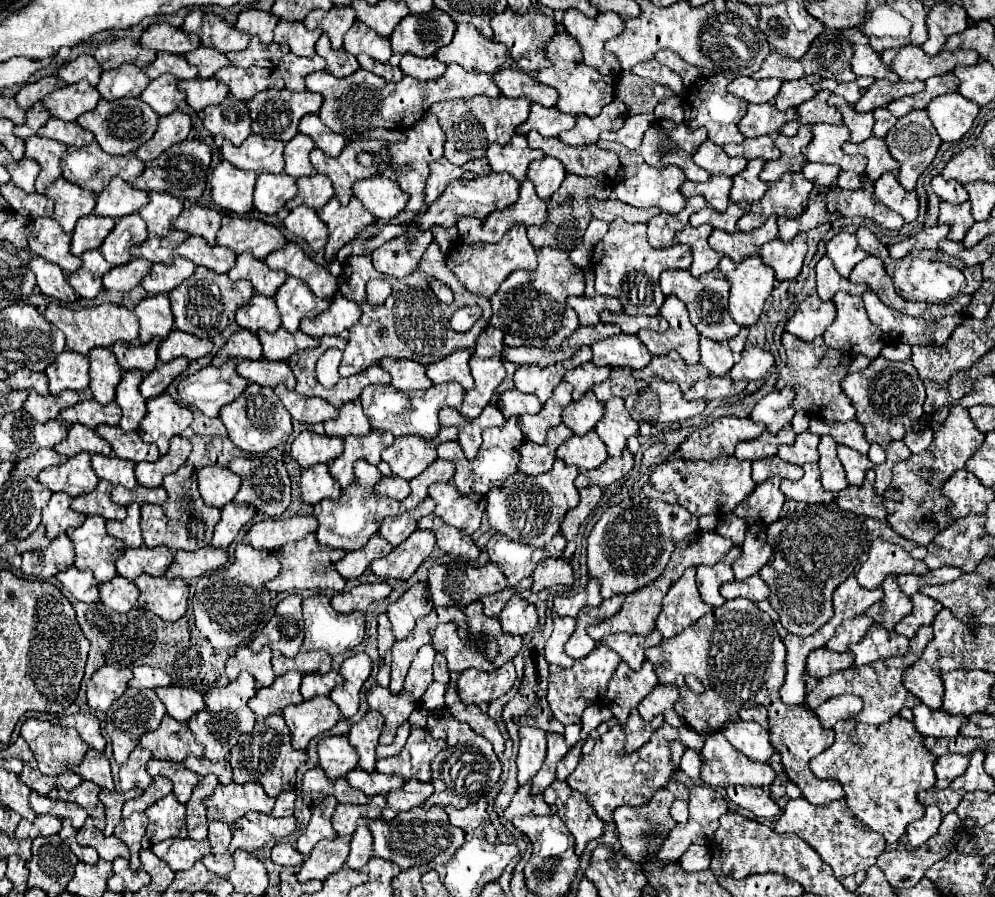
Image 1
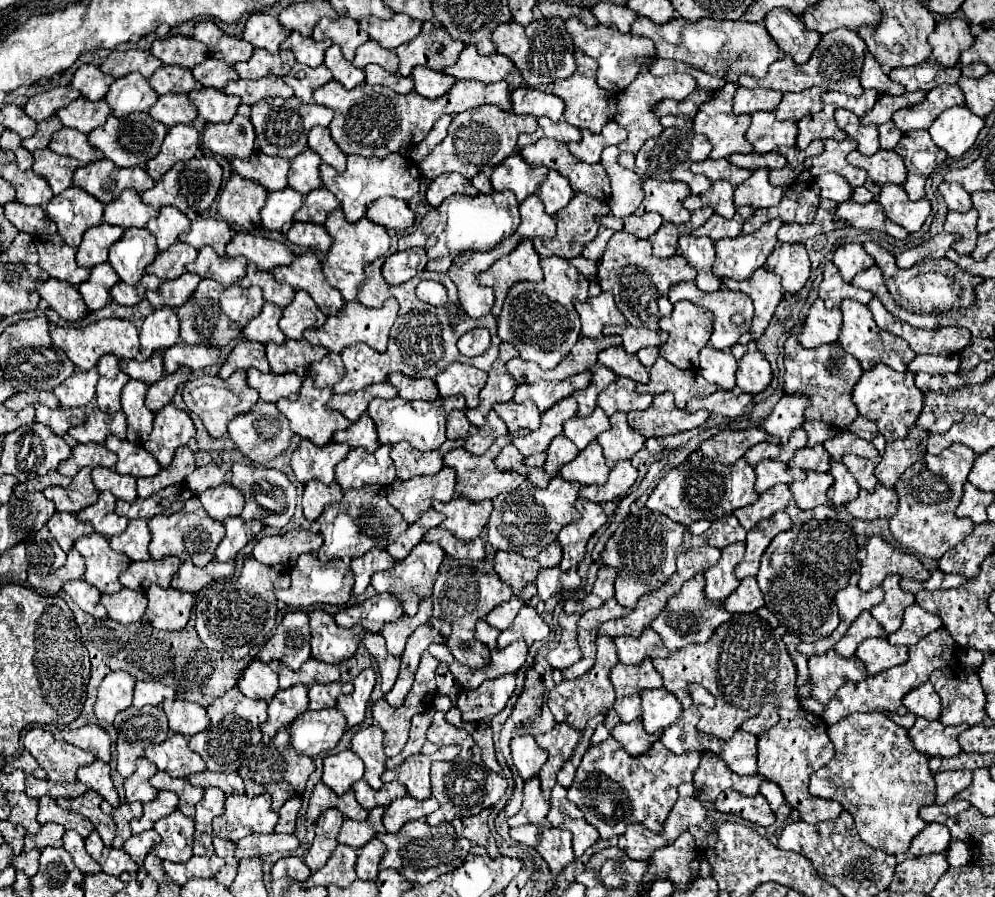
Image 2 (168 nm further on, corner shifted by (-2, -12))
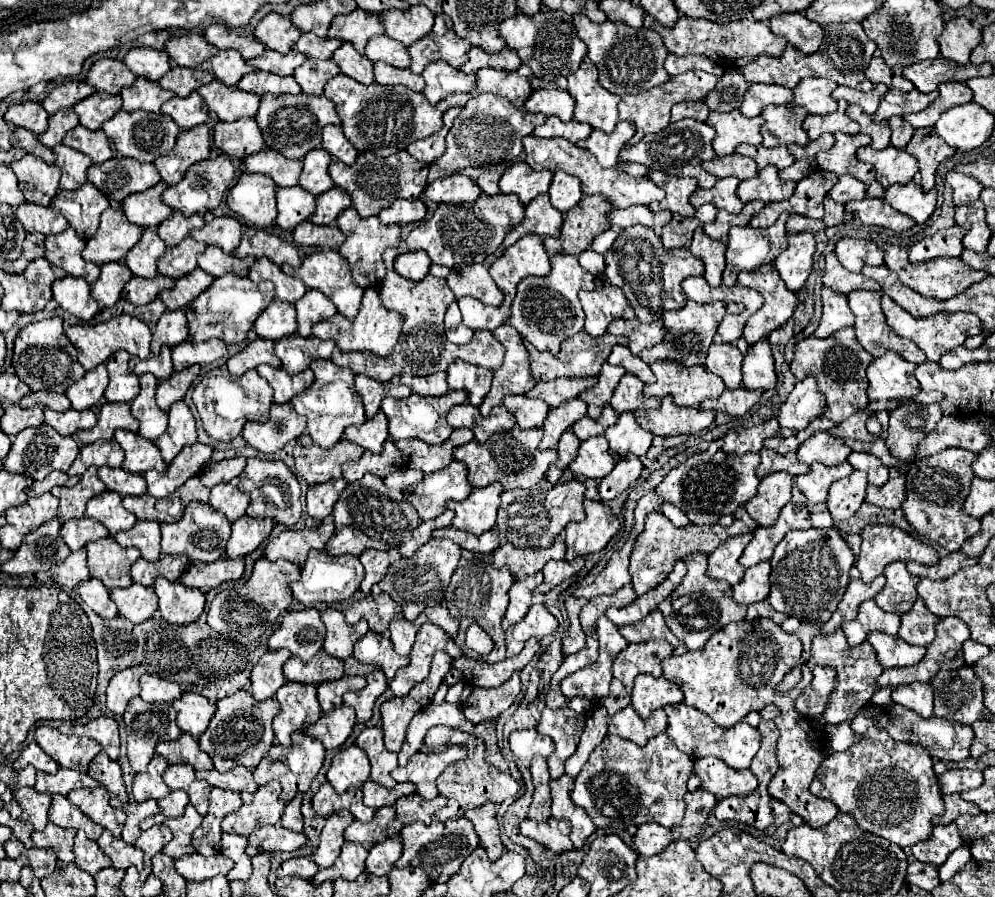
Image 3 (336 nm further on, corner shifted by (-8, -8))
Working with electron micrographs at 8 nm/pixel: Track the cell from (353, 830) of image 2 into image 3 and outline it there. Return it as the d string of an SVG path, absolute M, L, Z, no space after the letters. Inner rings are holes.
M383 806L375 812L373 820L363 824L359 820L353 820L353 824L349 824L349 828L345 830L345 840L351 842L359 842L365 848L371 848L377 842L383 842L387 838L387 826L395 816L395 808L393 806Z

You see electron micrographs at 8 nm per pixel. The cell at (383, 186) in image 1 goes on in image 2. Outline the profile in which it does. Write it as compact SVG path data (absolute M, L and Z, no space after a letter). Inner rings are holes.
M381 198L369 206L367 218L375 224L385 226L387 230L405 230L413 226L415 212L409 208L405 200Z

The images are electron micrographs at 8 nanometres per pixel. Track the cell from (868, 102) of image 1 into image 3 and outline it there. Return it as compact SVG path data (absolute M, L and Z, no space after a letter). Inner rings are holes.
M889 90L879 104L879 110L873 114L873 120L879 122L879 120L889 120L891 116L903 116L907 112L919 112L927 108L935 98L937 92L923 94L919 90L911 90L911 92Z

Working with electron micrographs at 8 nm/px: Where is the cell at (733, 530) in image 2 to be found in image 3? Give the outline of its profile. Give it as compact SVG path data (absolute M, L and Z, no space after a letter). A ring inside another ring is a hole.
M739 507L734 513L734 522L728 528L723 526L695 526L695 524L687 524L685 528L675 528L671 524L669 518L665 518L663 512L653 512L653 528L647 526L633 544L633 552L631 552L631 566L629 566L629 574L631 574L631 584L635 588L635 594L641 596L647 590L655 588L657 584L661 584L667 574L673 570L675 562L679 558L685 558L691 552L703 552L703 554L711 554L723 540L727 540L729 536L736 536L751 532L758 525L753 523L751 516L747 514L743 507Z

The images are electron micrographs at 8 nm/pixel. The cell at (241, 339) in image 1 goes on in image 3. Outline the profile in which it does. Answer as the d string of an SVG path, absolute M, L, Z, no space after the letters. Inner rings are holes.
M255 338L249 342L241 352L231 356L227 360L227 370L231 376L243 376L247 370L257 368L259 364L269 364L273 368L279 368L279 358L273 352L273 342Z

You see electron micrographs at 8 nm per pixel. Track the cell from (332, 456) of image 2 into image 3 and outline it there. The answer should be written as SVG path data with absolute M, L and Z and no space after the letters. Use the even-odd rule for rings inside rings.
M301 434L295 444L297 476L307 484L319 484L341 478L341 466L347 460L359 460L363 448L347 440L339 440L333 448L319 448L309 434Z

